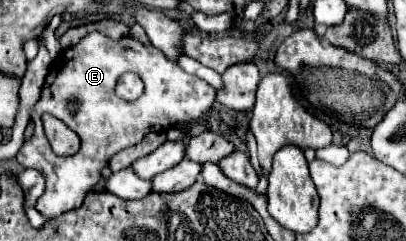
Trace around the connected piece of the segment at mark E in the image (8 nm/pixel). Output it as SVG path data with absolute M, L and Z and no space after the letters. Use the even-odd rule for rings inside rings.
M94 31L78 45L62 51L50 67L40 99L30 113L34 133L16 155L20 165L38 169L46 179L46 195L36 203L36 209L46 219L56 219L58 215L80 207L84 195L102 179L102 169L118 151L136 145L150 131L162 131L168 125L196 121L214 105L216 99L216 89L206 81L182 71L176 63L170 63L162 51L152 45L142 45L132 37L114 41ZM126 71L136 73L144 81L144 93L134 101L126 101L114 91L118 77ZM70 97L80 101L76 115L70 115L66 109ZM42 113L58 117L80 137L78 153L72 157L56 157L42 129Z

